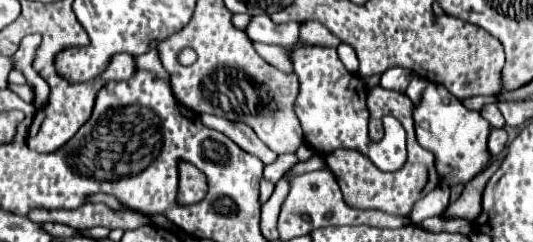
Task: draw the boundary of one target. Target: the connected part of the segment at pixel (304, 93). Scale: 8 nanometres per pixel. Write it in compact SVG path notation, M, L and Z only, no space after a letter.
M254 16L246 32L254 42L288 48L288 58L300 80L300 92L294 102L294 112L304 130L304 142L314 150L314 154L328 156L338 148L348 148L354 138L352 132L368 130L368 88L358 74L352 74L344 68L336 54L336 48L304 44L300 42L298 22L274 24L270 16Z

